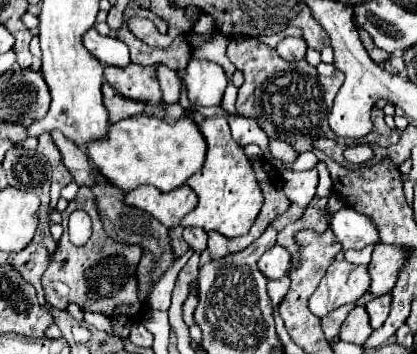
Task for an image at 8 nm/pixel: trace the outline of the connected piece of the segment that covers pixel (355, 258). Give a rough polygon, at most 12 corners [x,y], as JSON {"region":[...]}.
{"region":[[374,244],[362,250],[344,250],[348,262],[370,264]]}

